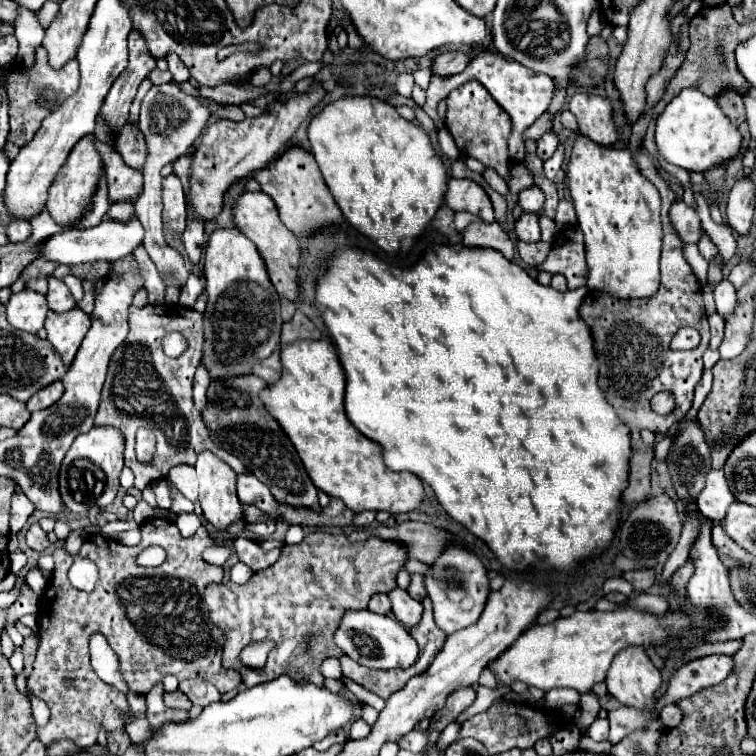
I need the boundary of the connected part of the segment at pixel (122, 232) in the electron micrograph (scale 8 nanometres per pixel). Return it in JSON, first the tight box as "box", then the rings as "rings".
{"box":[38,219,144,265],"rings":[[[104,219],[100,225],[92,229],[68,229],[62,233],[56,233],[50,237],[50,241],[40,243],[40,253],[38,257],[44,257],[48,261],[64,263],[64,265],[78,265],[78,263],[96,263],[96,261],[116,261],[132,253],[144,239],[144,229],[140,221],[128,221],[128,223],[118,223]]]}

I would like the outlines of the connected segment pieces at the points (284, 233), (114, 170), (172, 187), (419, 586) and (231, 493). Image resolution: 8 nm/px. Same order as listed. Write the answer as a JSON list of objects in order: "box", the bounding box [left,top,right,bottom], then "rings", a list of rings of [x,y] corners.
[{"box":[232,191,300,301],"rings":[[[244,191],[232,207],[232,217],[234,217],[234,227],[258,247],[258,253],[264,259],[266,271],[268,271],[270,281],[276,287],[278,295],[294,301],[296,299],[296,279],[298,279],[296,267],[298,267],[298,259],[300,259],[300,245],[298,245],[298,237],[294,233],[290,233],[286,229],[286,225],[280,221],[274,201],[262,191]]]},{"box":[94,139,142,203],"rings":[[[94,139],[94,145],[102,157],[110,201],[114,203],[114,201],[136,199],[142,191],[142,173],[124,165],[122,157],[114,149],[108,149],[108,145],[104,145],[102,141]]]},{"box":[162,173,186,237],"rings":[[[172,173],[162,179],[162,221],[164,221],[164,233],[168,237],[182,235],[186,227],[186,203],[184,203],[184,191],[180,179]]]},{"box":[408,573,426,601],"rings":[[[414,573],[412,575],[412,583],[408,587],[408,593],[416,599],[416,601],[422,601],[426,597],[426,589],[424,589],[424,575],[420,573]]]},{"box":[196,451,240,529],"rings":[[[212,451],[198,455],[196,473],[200,475],[200,505],[204,517],[218,529],[226,529],[240,519],[240,499],[236,497],[236,473]]]}]

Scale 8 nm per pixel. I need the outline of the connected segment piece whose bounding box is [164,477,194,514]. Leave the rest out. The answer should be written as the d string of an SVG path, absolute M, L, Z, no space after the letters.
M168 477L164 479L166 481L166 485L168 485L168 489L170 489L170 495L172 495L172 507L170 507L170 511L172 513L180 514L182 512L193 512L194 504L186 499L170 481L168 481Z

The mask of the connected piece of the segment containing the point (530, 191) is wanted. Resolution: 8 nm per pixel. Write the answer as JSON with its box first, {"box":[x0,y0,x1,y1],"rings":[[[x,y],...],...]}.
{"box":[518,185,544,213],"rings":[[[532,185],[532,187],[518,193],[518,203],[520,203],[520,207],[524,211],[538,213],[542,209],[542,205],[544,205],[544,193],[542,193],[542,189],[538,185]]]}

